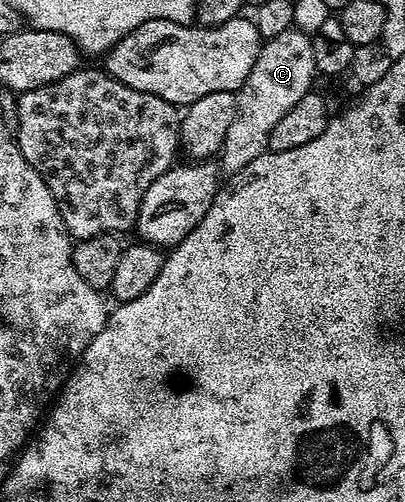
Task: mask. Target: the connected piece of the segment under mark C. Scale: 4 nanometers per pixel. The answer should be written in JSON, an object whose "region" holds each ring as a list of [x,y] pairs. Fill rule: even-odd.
{"region":[[[296,28],[286,30],[260,46],[249,77],[236,92],[234,121],[229,125],[217,156],[220,172],[224,176],[237,175],[250,161],[255,161],[269,149],[269,136],[274,126],[293,105],[301,101],[301,97],[312,90],[311,83],[316,73],[311,38]]]}

